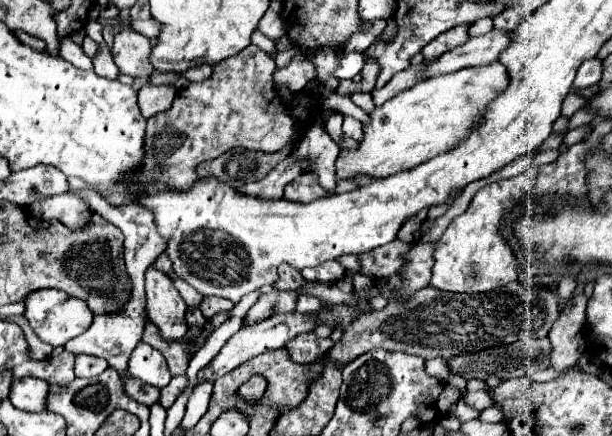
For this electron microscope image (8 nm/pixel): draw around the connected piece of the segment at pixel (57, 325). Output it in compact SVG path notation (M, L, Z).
M42 289L38 293L32 293L30 299L24 301L26 303L26 319L30 321L30 327L36 331L36 335L50 343L52 347L60 347L66 345L66 341L78 337L80 333L84 333L90 325L92 325L92 313L88 309L88 305L84 301L78 301L70 295L66 295L60 289Z

